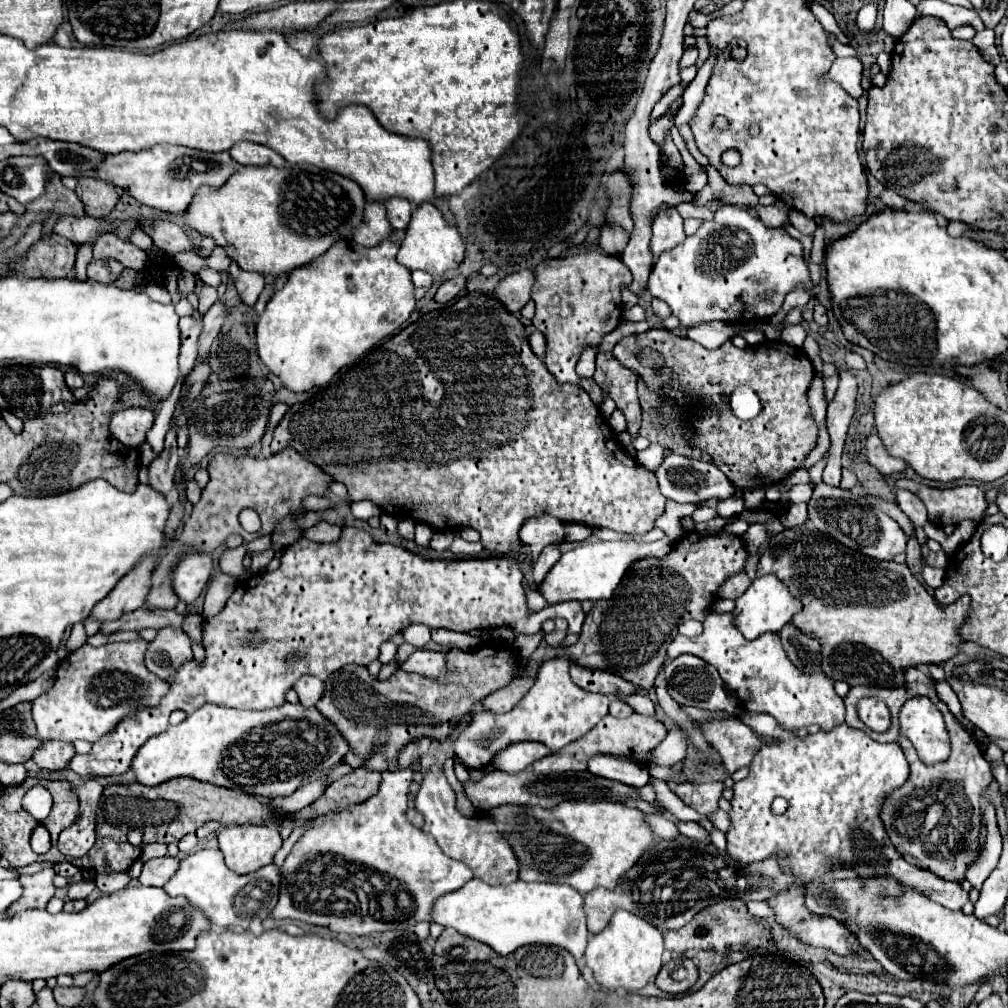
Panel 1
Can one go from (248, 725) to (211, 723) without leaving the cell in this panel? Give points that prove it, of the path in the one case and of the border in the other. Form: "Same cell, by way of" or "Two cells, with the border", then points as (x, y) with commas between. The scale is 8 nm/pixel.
Same cell, by way of (230, 720)

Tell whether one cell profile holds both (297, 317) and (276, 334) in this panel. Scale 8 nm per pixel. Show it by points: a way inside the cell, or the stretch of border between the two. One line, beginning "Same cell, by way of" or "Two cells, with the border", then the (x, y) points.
Same cell, by way of (288, 322)

